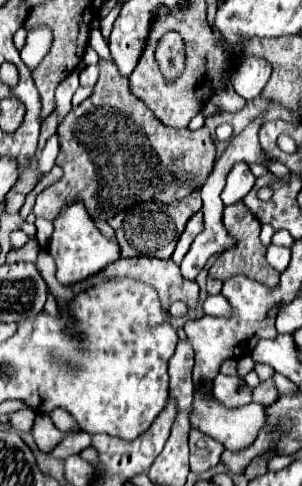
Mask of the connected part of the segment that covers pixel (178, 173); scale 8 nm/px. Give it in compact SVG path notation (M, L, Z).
M102 58L100 78L92 94L78 108L72 108L72 112L62 120L62 124L58 126L58 136L60 154L56 158L56 164L64 170L64 176L38 194L32 210L36 218L52 220L58 214L58 208L72 198L80 198L94 220L108 220L138 202L162 202L172 206L174 202L182 202L182 198L188 198L194 190L200 190L204 186L216 158L216 148L208 128L194 132L188 128L174 130L170 126L162 126L162 122L158 122L154 114L150 114L150 108L144 102L138 102L134 94L130 94L130 82L116 70L116 64Z

